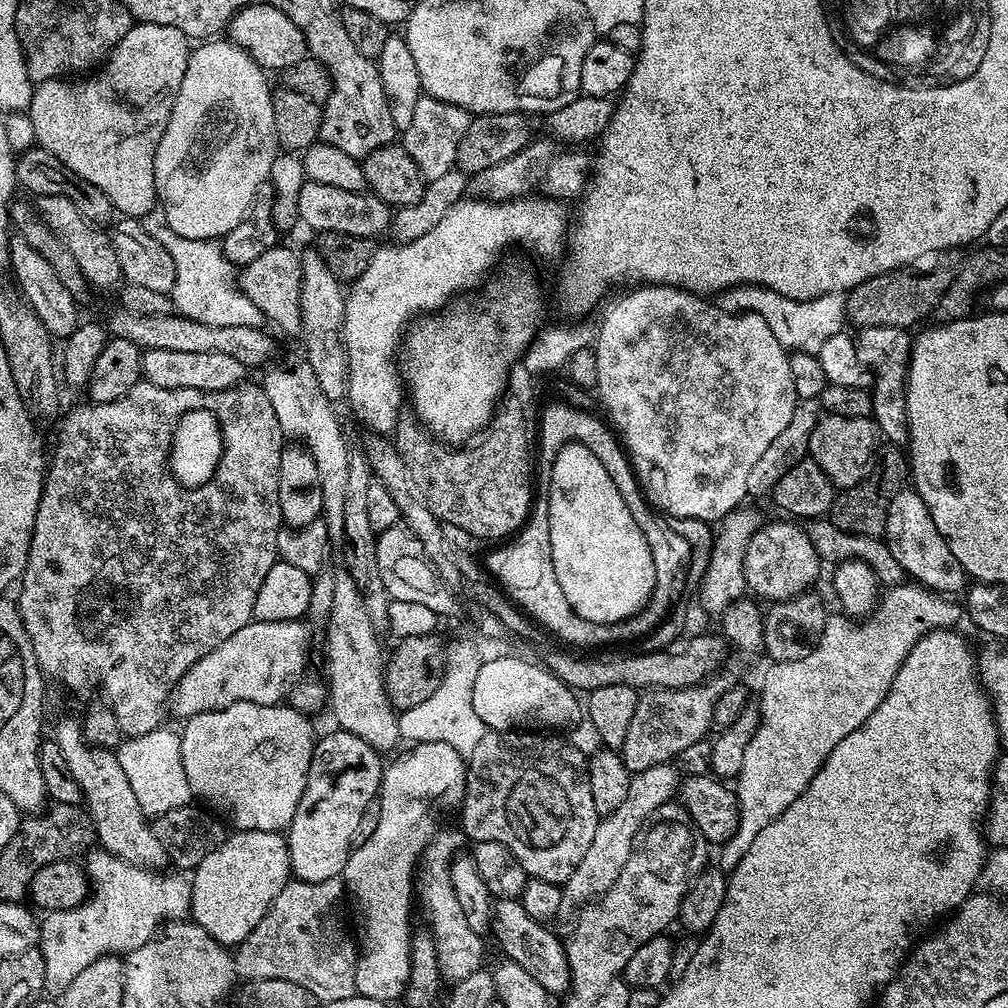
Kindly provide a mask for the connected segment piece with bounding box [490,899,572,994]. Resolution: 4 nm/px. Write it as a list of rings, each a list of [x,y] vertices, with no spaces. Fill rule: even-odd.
[[[519,899],[496,900],[492,906],[492,923],[490,936],[500,943],[500,948],[505,957],[510,958],[526,974],[531,974],[538,981],[538,986],[550,994],[564,994],[572,987],[570,982],[570,966],[565,943],[556,938],[548,924],[540,924],[520,905]]]

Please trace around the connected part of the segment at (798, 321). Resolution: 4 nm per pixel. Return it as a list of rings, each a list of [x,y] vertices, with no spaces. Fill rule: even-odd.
[[[740,284],[736,288],[727,288],[715,297],[714,303],[717,308],[727,312],[753,312],[758,314],[770,326],[774,338],[789,353],[811,352],[819,354],[822,345],[834,334],[845,331],[846,295],[843,292],[834,294],[822,294],[818,298],[809,300],[795,300],[786,298],[786,294],[778,294],[769,288],[763,288],[761,284]]]

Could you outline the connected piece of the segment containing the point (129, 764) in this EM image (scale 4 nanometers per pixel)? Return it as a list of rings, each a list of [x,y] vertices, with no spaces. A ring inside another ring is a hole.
[[[167,726],[155,728],[150,734],[121,739],[115,753],[122,770],[126,770],[126,778],[130,778],[130,790],[134,790],[145,817],[155,818],[171,808],[183,808],[193,799],[190,786],[186,782],[186,770],[182,770],[180,737],[175,731],[172,733]]]

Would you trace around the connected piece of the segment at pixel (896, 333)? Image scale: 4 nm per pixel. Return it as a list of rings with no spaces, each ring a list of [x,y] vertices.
[[[894,326],[861,328],[855,337],[858,358],[872,373],[871,419],[875,420],[879,435],[889,444],[904,446],[908,443],[906,390],[908,389],[908,361],[912,358],[913,339],[913,333],[909,329]]]

